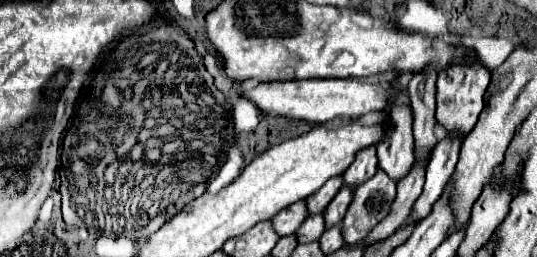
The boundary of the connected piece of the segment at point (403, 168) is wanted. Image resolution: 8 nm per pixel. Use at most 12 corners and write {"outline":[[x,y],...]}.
{"outline":[[411,107],[391,109],[395,137],[377,149],[379,169],[399,183],[411,171]]}

